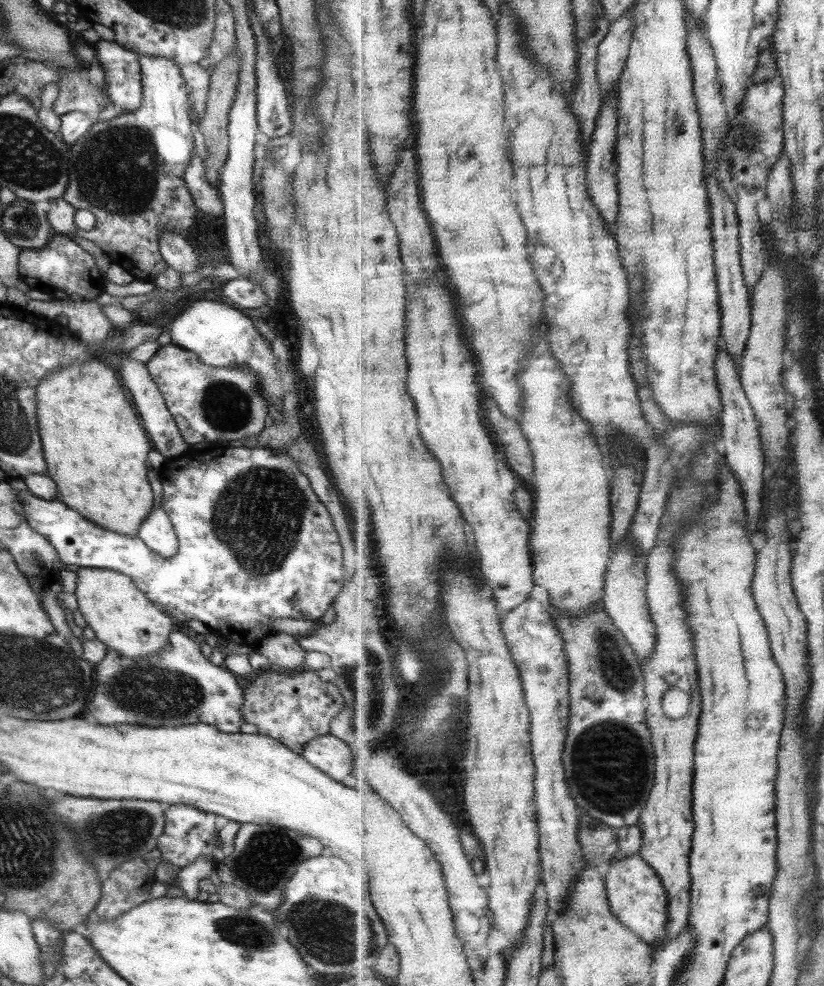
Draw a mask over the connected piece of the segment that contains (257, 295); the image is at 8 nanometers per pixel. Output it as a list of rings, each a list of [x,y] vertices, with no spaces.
[[[245,277],[234,278],[223,283],[217,291],[218,295],[233,302],[237,307],[241,308],[259,308],[265,305],[265,294],[255,284]]]

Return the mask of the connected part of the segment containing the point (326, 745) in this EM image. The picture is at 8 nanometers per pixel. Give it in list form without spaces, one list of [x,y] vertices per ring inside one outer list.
[[[327,734],[309,740],[300,755],[331,780],[344,783],[350,778],[353,751],[341,740]]]

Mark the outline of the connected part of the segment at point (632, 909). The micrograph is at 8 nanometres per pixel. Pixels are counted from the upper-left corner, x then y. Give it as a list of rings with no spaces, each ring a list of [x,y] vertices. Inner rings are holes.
[[[639,855],[616,860],[603,875],[611,910],[624,925],[651,944],[664,937],[668,925],[668,894],[656,870]]]

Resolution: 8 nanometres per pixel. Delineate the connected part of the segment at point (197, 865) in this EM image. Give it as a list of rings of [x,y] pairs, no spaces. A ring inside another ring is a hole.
[[[199,856],[195,858],[195,862],[180,868],[172,884],[177,885],[184,892],[181,897],[196,900],[199,881],[208,879],[209,874],[215,872],[216,866],[215,860]]]

